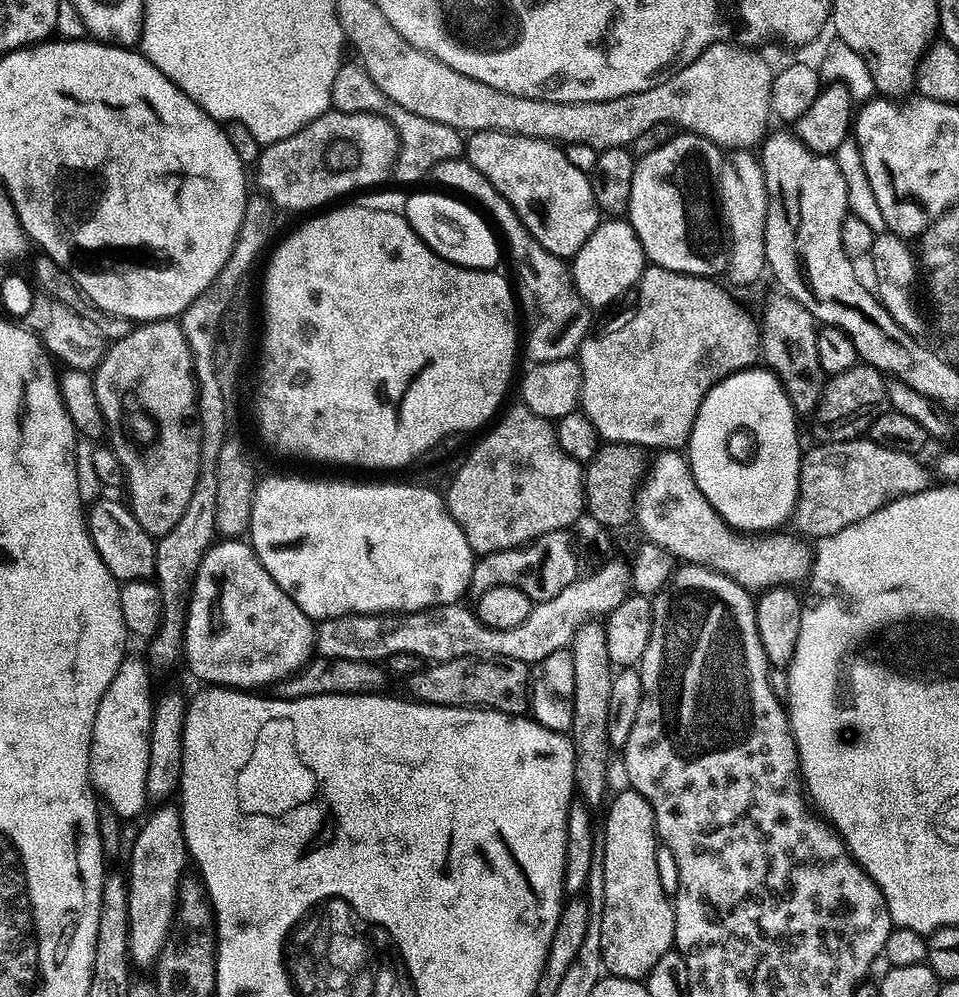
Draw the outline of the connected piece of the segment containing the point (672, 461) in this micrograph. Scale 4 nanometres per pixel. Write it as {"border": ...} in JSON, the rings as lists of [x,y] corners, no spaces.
{"border":[[[664,450],[660,456],[651,461],[650,475],[645,479],[636,498],[636,510],[634,513],[635,523],[640,523],[640,528],[644,531],[645,541],[662,546],[671,552],[677,561],[688,564],[699,564],[706,568],[711,568],[714,572],[720,572],[723,576],[729,576],[734,582],[738,582],[749,590],[767,590],[781,586],[796,586],[796,583],[809,579],[814,552],[808,548],[799,535],[791,534],[787,536],[784,530],[772,530],[767,534],[745,534],[729,526],[706,502],[702,490],[692,477],[692,470],[688,466],[687,459],[679,451]]]}

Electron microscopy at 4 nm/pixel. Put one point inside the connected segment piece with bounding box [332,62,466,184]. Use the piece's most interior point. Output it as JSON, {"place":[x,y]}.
{"place":[424,143]}

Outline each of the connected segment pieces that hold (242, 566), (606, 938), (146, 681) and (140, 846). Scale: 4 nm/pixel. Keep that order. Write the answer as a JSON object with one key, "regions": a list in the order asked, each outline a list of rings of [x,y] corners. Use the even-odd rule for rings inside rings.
{"regions":[[[[224,538],[213,543],[198,570],[192,601],[188,603],[183,655],[186,668],[188,664],[189,670],[208,686],[264,690],[267,684],[275,686],[307,667],[315,652],[316,624],[270,578],[251,543],[240,538]]],[[[631,786],[625,787],[625,792],[620,792],[612,801],[609,799],[608,813],[604,816],[602,829],[605,832],[605,900],[602,910],[601,922],[601,958],[603,967],[607,969],[611,975],[621,976],[627,980],[643,981],[648,975],[648,971],[654,966],[654,962],[658,962],[658,958],[662,958],[662,954],[673,951],[674,941],[676,939],[676,910],[673,901],[670,899],[670,892],[664,889],[664,880],[660,877],[660,856],[658,851],[658,837],[656,835],[656,823],[654,822],[654,810],[650,806],[650,802],[646,802],[646,798],[642,798],[642,794],[635,792]]],[[[125,658],[114,674],[114,682],[102,694],[92,731],[92,753],[88,776],[99,799],[127,822],[146,808],[146,770],[150,758],[152,729],[152,680],[150,669],[143,659]]],[[[160,806],[140,828],[132,853],[128,856],[126,881],[128,888],[128,956],[131,963],[155,965],[176,908],[176,891],[185,875],[184,863],[189,863],[188,847],[184,841],[184,827],[180,821],[180,809],[176,806]]]]}

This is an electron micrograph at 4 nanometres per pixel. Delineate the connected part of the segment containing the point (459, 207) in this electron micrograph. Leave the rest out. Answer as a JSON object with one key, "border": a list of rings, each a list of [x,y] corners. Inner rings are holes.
{"border":[[[416,192],[407,198],[402,211],[412,229],[437,254],[456,265],[489,270],[497,267],[500,252],[502,256],[502,248],[487,219],[482,214],[481,217],[476,212],[478,210],[467,201],[446,192],[438,192]]]}

